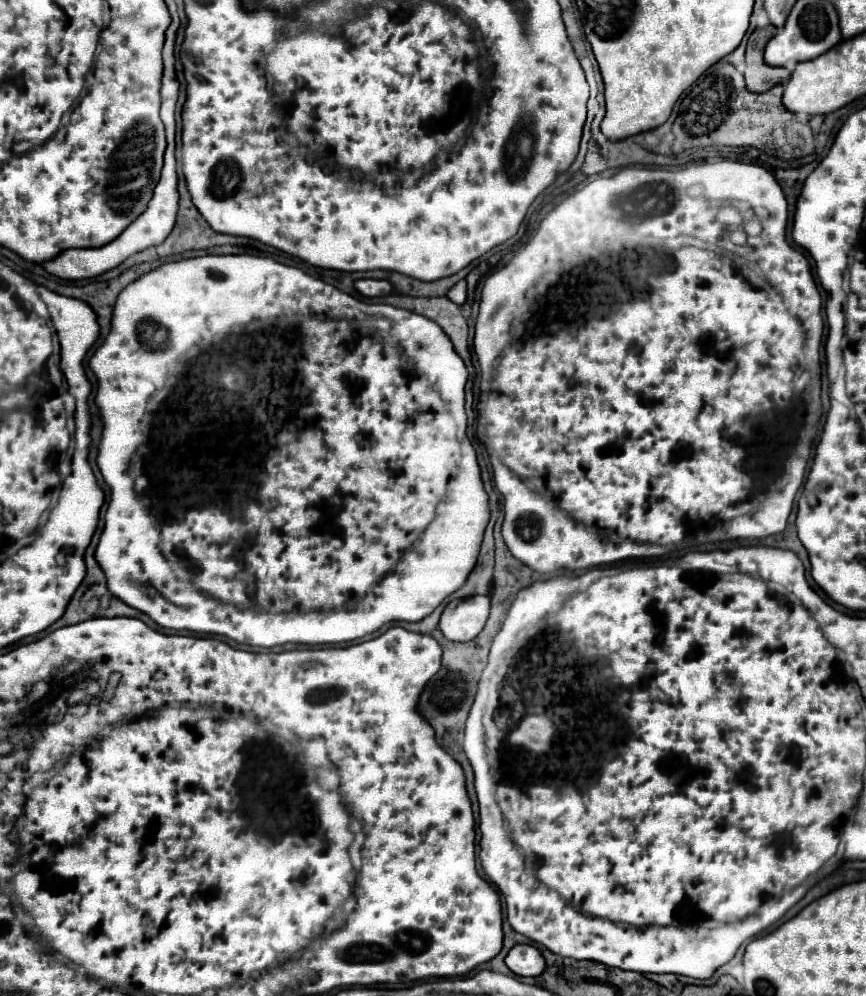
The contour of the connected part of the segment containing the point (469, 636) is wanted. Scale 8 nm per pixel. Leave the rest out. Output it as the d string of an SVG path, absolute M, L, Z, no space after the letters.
M470 596L464 600L452 600L440 618L440 630L448 640L468 642L474 640L490 614L490 598L488 596Z

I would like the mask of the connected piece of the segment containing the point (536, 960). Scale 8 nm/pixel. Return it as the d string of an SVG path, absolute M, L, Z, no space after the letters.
M516 944L506 956L506 966L516 976L540 976L546 962L538 952L538 948L530 944Z

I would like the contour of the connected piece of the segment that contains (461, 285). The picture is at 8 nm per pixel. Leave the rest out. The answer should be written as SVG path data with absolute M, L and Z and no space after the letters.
M460 280L454 288L450 288L450 292L446 294L452 302L456 302L456 304L464 304L466 302L466 280Z

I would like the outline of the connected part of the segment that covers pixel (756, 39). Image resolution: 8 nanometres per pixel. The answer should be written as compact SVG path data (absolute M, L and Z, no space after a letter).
M770 24L766 28L756 28L746 44L746 64L744 64L744 78L746 88L750 92L766 92L776 84L784 84L790 80L790 70L786 68L774 68L764 64L764 46L768 40L776 34L776 28Z

